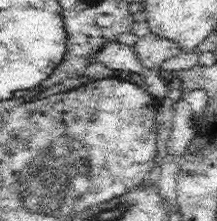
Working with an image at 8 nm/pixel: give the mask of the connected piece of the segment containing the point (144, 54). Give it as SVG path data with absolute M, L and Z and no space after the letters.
M152 34L140 37L134 43L133 50L144 67L160 69L160 63L178 55L182 48L178 43Z

